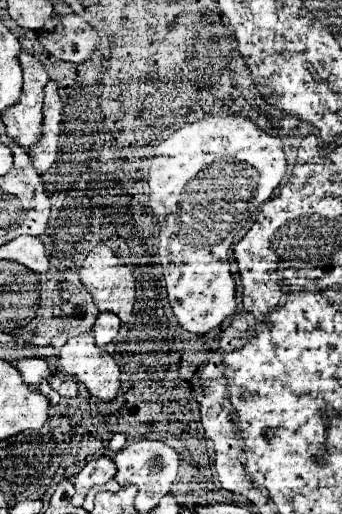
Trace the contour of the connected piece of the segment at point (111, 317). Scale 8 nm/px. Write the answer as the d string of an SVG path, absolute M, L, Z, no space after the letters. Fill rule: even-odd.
M100 312L94 326L92 326L96 346L104 346L104 344L112 342L118 334L118 328L120 328L120 318L116 318L116 314Z

